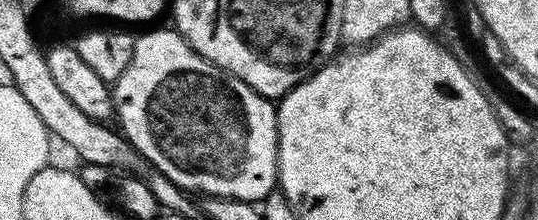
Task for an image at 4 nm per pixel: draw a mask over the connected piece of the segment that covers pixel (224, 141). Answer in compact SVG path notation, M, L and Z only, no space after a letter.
M175 28L152 29L149 33L139 34L136 37L134 55L122 71L122 75L111 86L112 104L114 106L115 120L120 120L119 128L122 130L128 142L137 149L143 157L150 162L162 175L166 175L182 190L191 191L196 195L207 195L210 197L229 197L230 199L242 199L253 203L263 202L264 198L277 188L280 172L278 171L278 151L280 150L280 136L278 135L278 123L276 122L277 106L269 98L256 93L242 79L238 79L225 69L218 68L210 63L202 55L198 55L188 46L183 37L176 32Z

